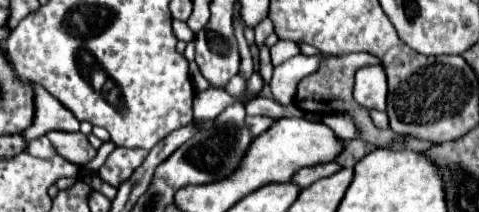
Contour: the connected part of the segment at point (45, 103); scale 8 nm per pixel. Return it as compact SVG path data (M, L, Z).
M34 86L36 94L36 118L32 126L24 132L26 140L34 140L36 136L42 136L50 130L68 130L68 132L78 132L80 122L52 96L44 94L40 86Z

